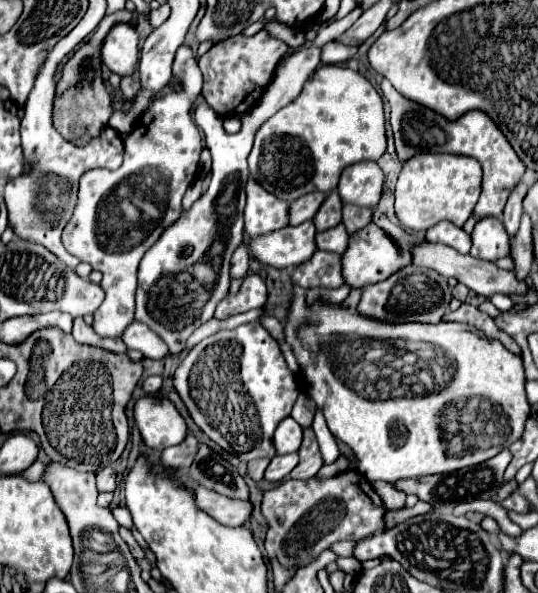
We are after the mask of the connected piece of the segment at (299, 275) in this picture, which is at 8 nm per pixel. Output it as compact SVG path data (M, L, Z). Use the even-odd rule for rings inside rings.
M315 251L313 257L291 273L293 287L311 289L311 287L329 287L335 289L343 285L341 277L341 257L327 251Z

